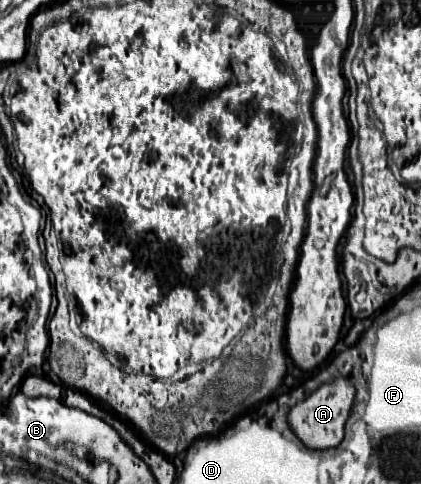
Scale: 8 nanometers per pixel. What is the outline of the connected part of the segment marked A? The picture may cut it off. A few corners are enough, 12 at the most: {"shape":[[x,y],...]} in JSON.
{"shape":[[321,385],[289,411],[291,429],[311,449],[343,439],[355,389]]}

